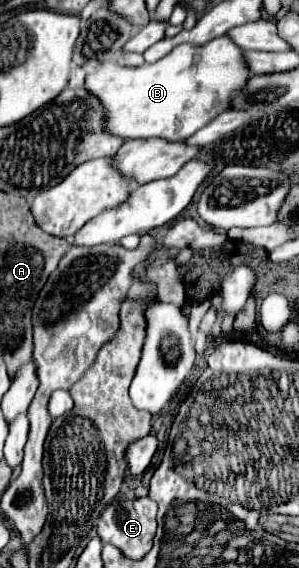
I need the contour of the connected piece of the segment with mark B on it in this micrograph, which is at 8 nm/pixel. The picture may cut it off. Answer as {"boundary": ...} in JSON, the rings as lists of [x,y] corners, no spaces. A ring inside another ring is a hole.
{"boundary":[[[222,35],[202,47],[178,45],[160,61],[140,67],[122,67],[114,61],[104,61],[86,77],[84,87],[106,109],[106,131],[110,135],[122,139],[158,137],[184,141],[210,123],[214,115],[228,109],[232,95],[246,85],[250,75],[242,49]]]}

